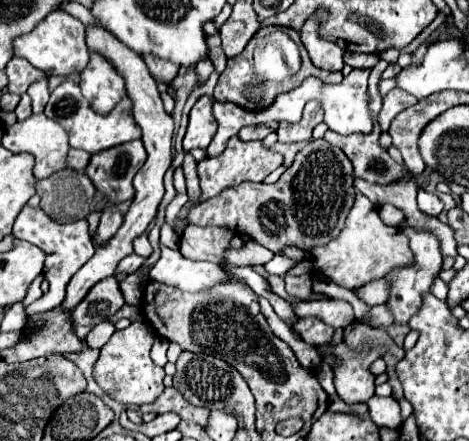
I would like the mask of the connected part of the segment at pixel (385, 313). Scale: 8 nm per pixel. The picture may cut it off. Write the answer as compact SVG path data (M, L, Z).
M386 304L376 305L370 309L368 319L365 321L371 327L388 327L394 323L394 317Z

